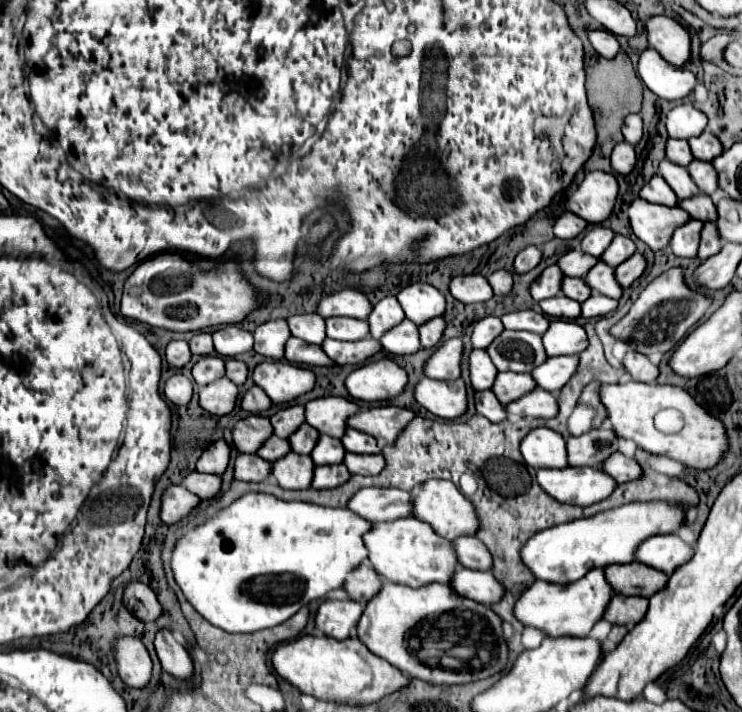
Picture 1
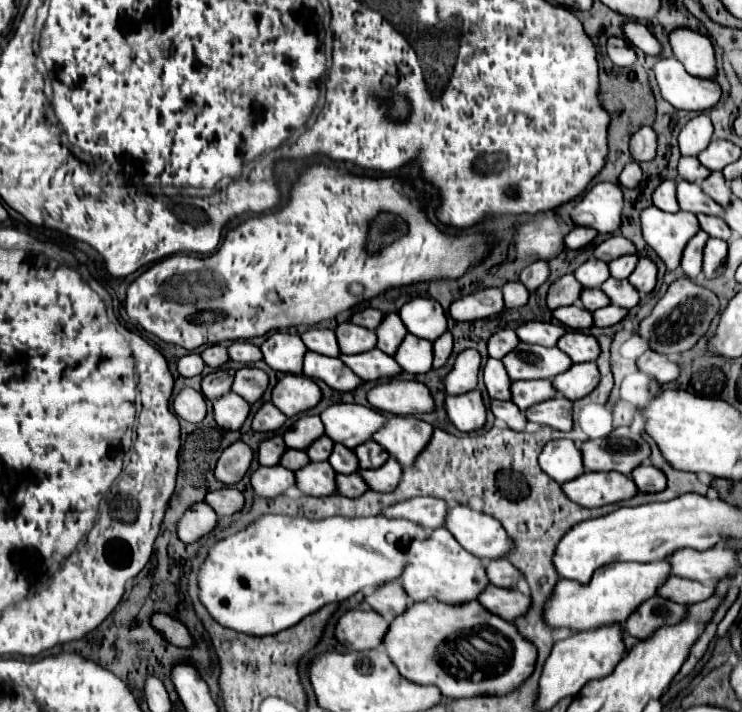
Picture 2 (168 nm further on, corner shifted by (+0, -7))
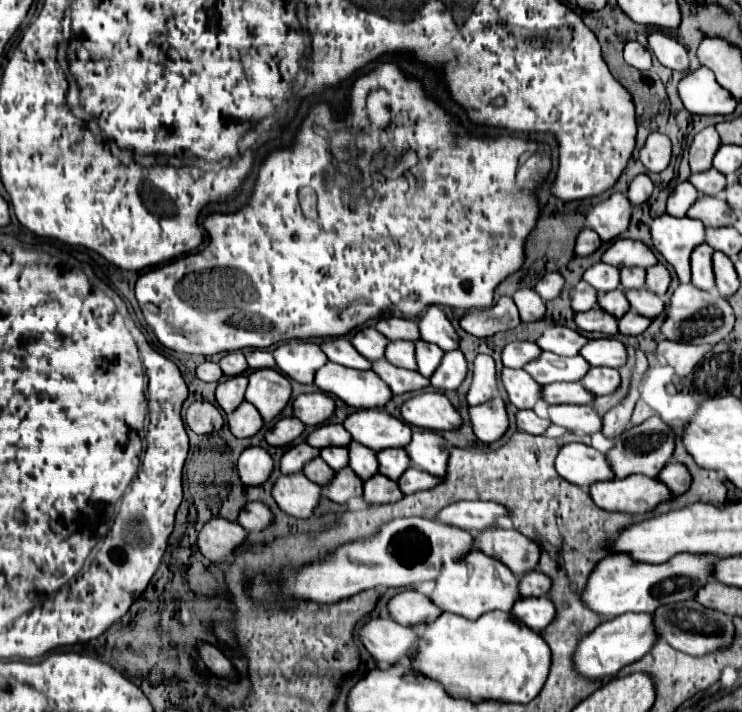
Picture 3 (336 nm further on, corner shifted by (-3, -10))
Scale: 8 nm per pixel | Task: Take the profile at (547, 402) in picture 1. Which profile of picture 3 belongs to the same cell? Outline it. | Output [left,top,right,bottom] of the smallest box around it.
[548,405,602,435]

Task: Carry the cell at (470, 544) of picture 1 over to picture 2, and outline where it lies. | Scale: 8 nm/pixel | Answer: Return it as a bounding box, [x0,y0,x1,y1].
[487,558,523,588]

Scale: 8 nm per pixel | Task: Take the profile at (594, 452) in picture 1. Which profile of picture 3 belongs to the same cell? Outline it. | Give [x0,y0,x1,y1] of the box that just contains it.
[606,417,674,479]

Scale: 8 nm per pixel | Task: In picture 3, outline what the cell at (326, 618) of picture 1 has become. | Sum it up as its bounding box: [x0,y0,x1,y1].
[358,619,416,665]

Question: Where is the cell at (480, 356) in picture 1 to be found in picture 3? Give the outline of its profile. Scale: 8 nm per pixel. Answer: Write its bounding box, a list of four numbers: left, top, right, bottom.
[500,367,540,409]

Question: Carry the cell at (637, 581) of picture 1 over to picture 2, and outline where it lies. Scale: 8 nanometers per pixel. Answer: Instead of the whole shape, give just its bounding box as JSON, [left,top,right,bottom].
[659,576,715,604]

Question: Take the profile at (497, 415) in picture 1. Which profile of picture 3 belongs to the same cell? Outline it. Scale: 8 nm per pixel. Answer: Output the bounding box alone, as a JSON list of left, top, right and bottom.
[516,411,550,435]

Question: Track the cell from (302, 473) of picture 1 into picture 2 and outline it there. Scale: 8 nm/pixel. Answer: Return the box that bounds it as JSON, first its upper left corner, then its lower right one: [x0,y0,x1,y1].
[295,462,337,496]

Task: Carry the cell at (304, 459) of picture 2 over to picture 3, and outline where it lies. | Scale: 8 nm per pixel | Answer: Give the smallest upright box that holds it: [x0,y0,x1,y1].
[302,457,334,485]

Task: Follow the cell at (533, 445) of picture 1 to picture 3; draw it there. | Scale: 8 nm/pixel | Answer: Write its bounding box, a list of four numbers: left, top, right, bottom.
[554,443,614,489]

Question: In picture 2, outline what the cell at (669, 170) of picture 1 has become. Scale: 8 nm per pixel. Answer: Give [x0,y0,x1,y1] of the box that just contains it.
[677,180,723,216]

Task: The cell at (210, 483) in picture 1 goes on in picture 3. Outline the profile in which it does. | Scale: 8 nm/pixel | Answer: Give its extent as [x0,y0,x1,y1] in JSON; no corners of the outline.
[238,501,272,531]

